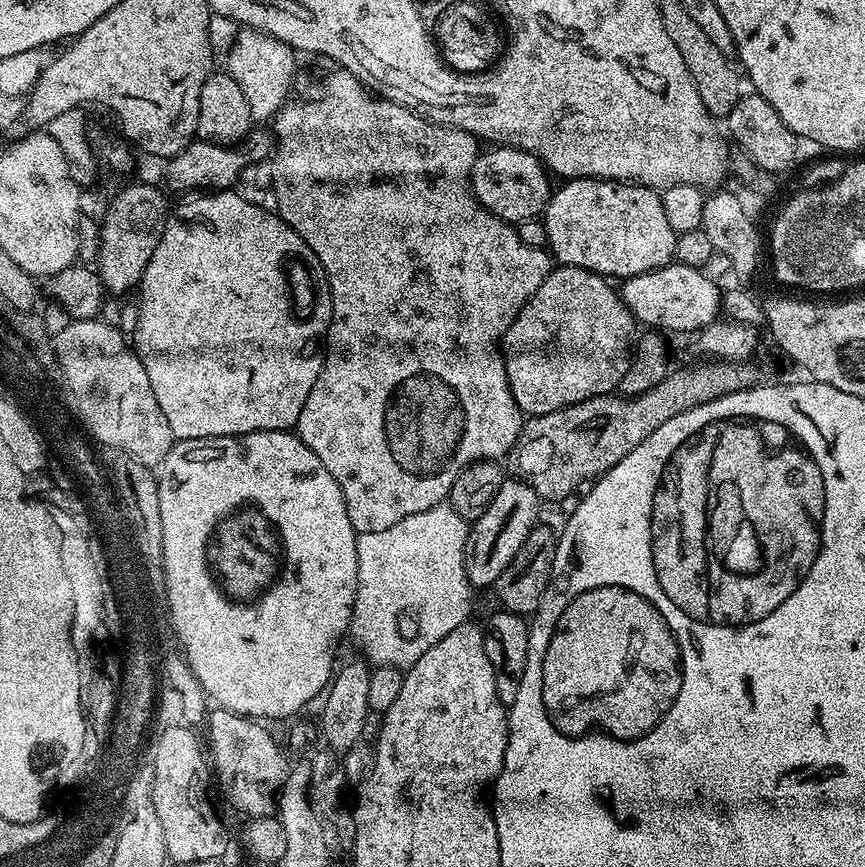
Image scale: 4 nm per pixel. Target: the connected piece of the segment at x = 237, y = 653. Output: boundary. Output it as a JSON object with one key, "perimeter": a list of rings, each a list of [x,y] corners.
{"perimeter":[[[288,430],[278,432],[247,432],[244,436],[211,436],[210,438],[198,438],[197,440],[176,440],[171,445],[167,453],[162,456],[160,464],[160,480],[156,480],[154,487],[161,493],[161,503],[163,505],[164,534],[165,539],[160,545],[162,548],[162,558],[164,559],[166,590],[169,594],[169,604],[172,607],[174,617],[174,630],[176,639],[183,649],[184,659],[188,661],[190,670],[198,678],[198,682],[210,682],[210,680],[244,680],[244,686],[266,686],[266,692],[282,692],[282,694],[244,694],[244,704],[240,704],[240,709],[236,711],[243,716],[259,718],[261,721],[284,720],[287,716],[292,716],[295,712],[300,712],[312,699],[319,697],[327,689],[333,675],[334,663],[332,659],[336,656],[336,647],[340,644],[340,639],[345,639],[352,622],[352,607],[356,597],[356,587],[358,586],[358,550],[356,549],[357,530],[350,522],[350,514],[346,514],[346,502],[342,498],[342,490],[338,482],[334,482],[334,474],[318,462],[318,454],[310,450],[302,443],[300,437]]]}

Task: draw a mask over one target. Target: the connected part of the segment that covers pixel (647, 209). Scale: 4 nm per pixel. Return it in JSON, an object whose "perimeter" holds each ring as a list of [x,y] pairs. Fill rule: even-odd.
{"perimeter":[[[572,178],[561,184],[564,185],[557,192],[555,189],[549,195],[542,213],[548,235],[546,248],[557,265],[585,268],[605,278],[627,278],[673,263],[678,233],[666,219],[666,210],[662,210],[660,192],[657,189],[650,188],[647,184],[595,178]]]}

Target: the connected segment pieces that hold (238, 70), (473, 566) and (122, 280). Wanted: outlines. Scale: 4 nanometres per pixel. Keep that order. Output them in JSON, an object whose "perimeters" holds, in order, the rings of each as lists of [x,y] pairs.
{"perimeters":[[[[242,28],[238,31],[240,32],[235,36],[228,52],[226,70],[241,87],[242,94],[245,95],[246,102],[250,106],[253,121],[264,122],[260,120],[266,119],[269,121],[289,99],[288,92],[293,89],[298,72],[297,53],[281,39],[265,32],[253,28]]],[[[508,478],[502,486],[498,486],[494,502],[486,506],[486,514],[471,521],[468,529],[468,541],[464,547],[464,569],[473,589],[491,589],[502,570],[506,570],[506,566],[514,562],[514,554],[518,554],[518,550],[522,550],[522,542],[526,542],[526,534],[530,534],[530,530],[537,527],[536,515],[539,514],[540,507],[540,497],[523,480]]],[[[152,182],[128,184],[108,204],[104,221],[98,224],[100,249],[96,252],[94,267],[100,274],[105,289],[112,292],[128,292],[137,287],[164,233],[164,196]]]]}

